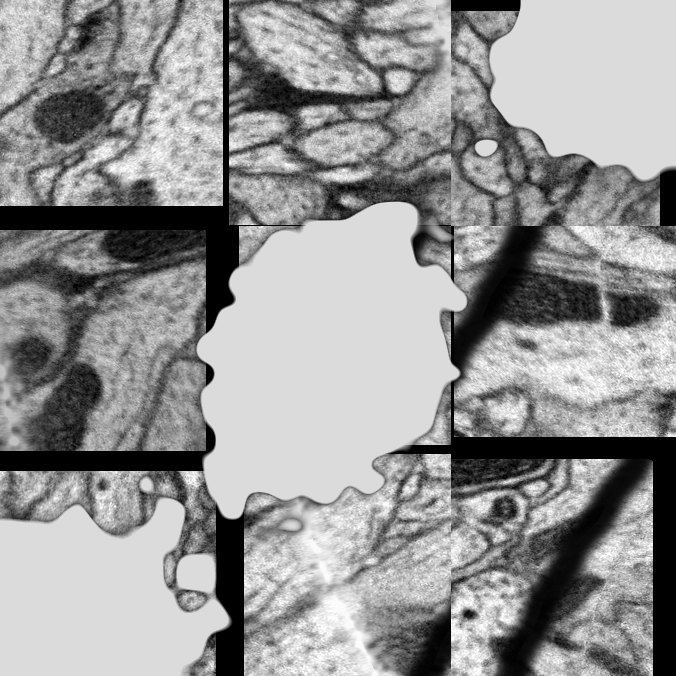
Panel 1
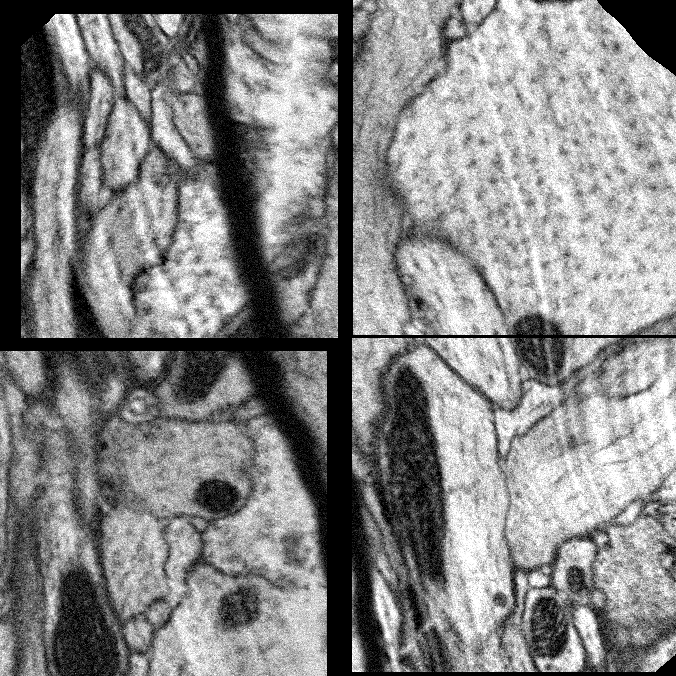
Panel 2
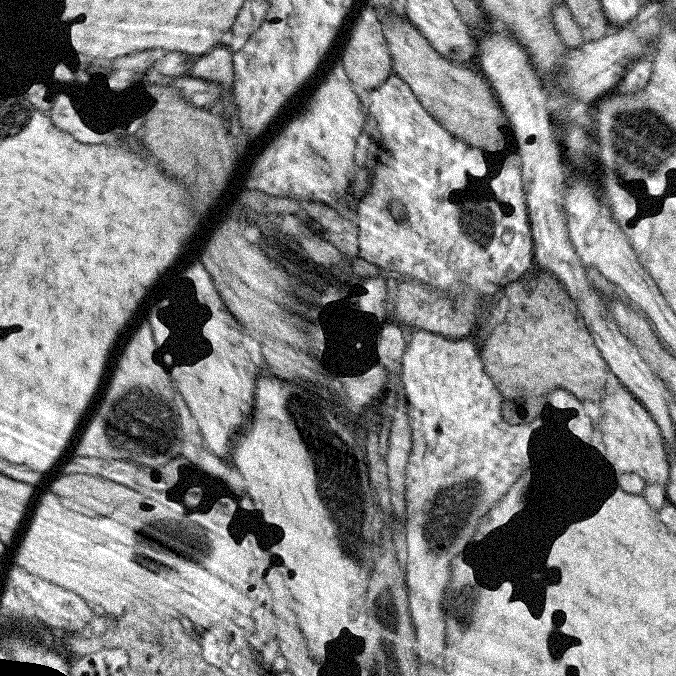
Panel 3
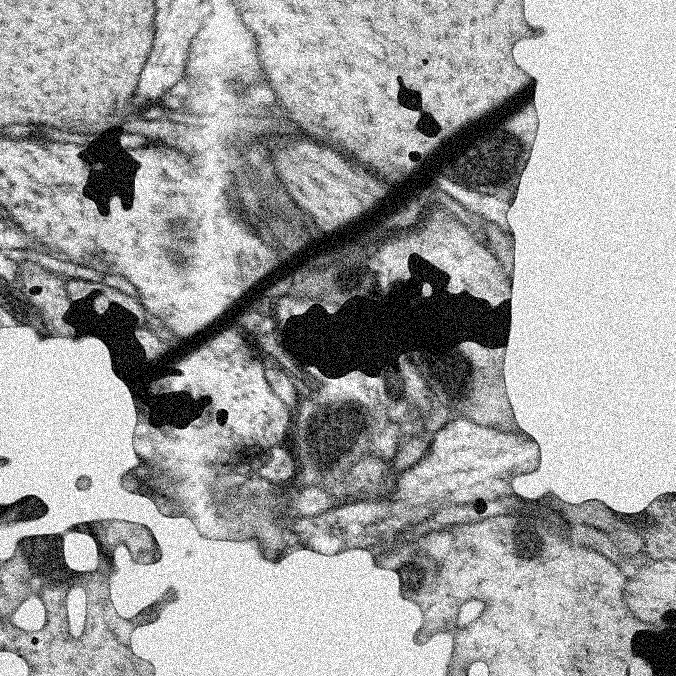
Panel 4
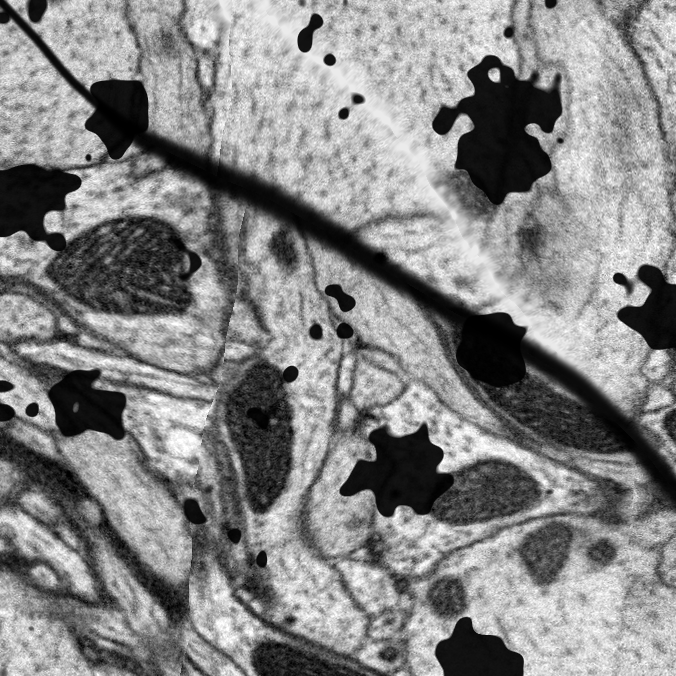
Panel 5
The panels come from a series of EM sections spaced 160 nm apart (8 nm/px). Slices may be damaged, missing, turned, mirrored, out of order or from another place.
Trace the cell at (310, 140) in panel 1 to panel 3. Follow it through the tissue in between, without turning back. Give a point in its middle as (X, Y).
(429, 8)

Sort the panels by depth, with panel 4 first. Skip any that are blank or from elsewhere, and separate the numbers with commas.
4, 3, 2, 5, 1

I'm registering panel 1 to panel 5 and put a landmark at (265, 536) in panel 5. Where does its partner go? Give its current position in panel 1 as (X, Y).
(105, 343)

